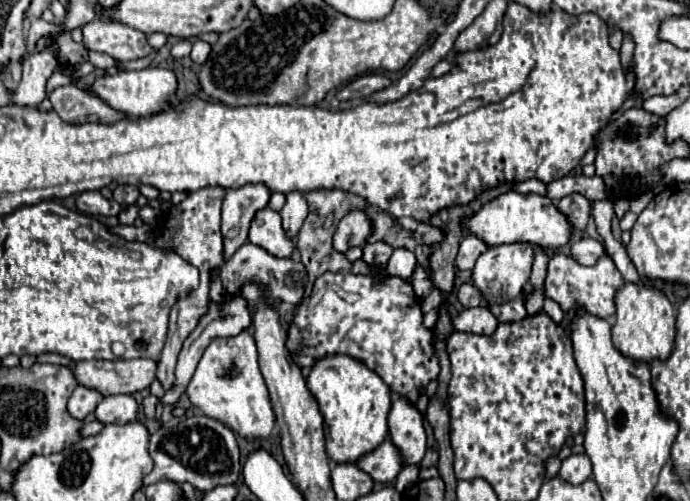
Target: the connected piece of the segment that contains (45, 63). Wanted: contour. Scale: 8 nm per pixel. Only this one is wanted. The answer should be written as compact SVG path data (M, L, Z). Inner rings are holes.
M50 35L46 47L42 51L32 53L24 61L22 81L16 87L12 103L38 107L40 101L46 97L46 81L60 67L58 65L58 51L56 51L56 45L54 45L56 39L58 39L56 35Z

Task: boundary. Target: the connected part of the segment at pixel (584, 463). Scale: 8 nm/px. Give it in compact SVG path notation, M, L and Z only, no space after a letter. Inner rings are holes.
M580 453L580 455L570 455L568 459L564 459L560 477L572 485L580 485L588 477L592 477L592 463L588 461L588 455Z

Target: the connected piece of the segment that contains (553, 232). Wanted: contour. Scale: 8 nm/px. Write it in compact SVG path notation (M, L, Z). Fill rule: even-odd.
M508 191L508 193L488 201L472 217L464 217L460 221L460 225L462 225L462 229L466 229L466 233L480 237L480 241L484 241L488 247L502 245L502 243L526 241L532 245L542 245L544 249L556 249L556 247L566 245L572 235L570 223L554 207L554 203L548 197L522 195L518 191Z

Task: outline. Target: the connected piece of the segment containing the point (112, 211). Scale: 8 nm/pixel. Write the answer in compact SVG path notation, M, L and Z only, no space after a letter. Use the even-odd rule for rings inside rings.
M84 191L76 199L78 211L94 217L116 217L122 211L122 205L100 195L100 191Z

